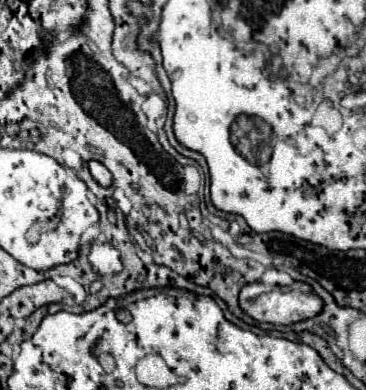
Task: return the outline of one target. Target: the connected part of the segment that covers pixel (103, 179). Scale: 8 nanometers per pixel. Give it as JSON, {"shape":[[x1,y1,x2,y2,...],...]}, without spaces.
{"shape":[[91,159,91,161,87,161,87,167,89,167,93,179,95,179,99,185,103,185,103,187,111,185,111,173,109,173,109,169,107,169,103,163]]}

